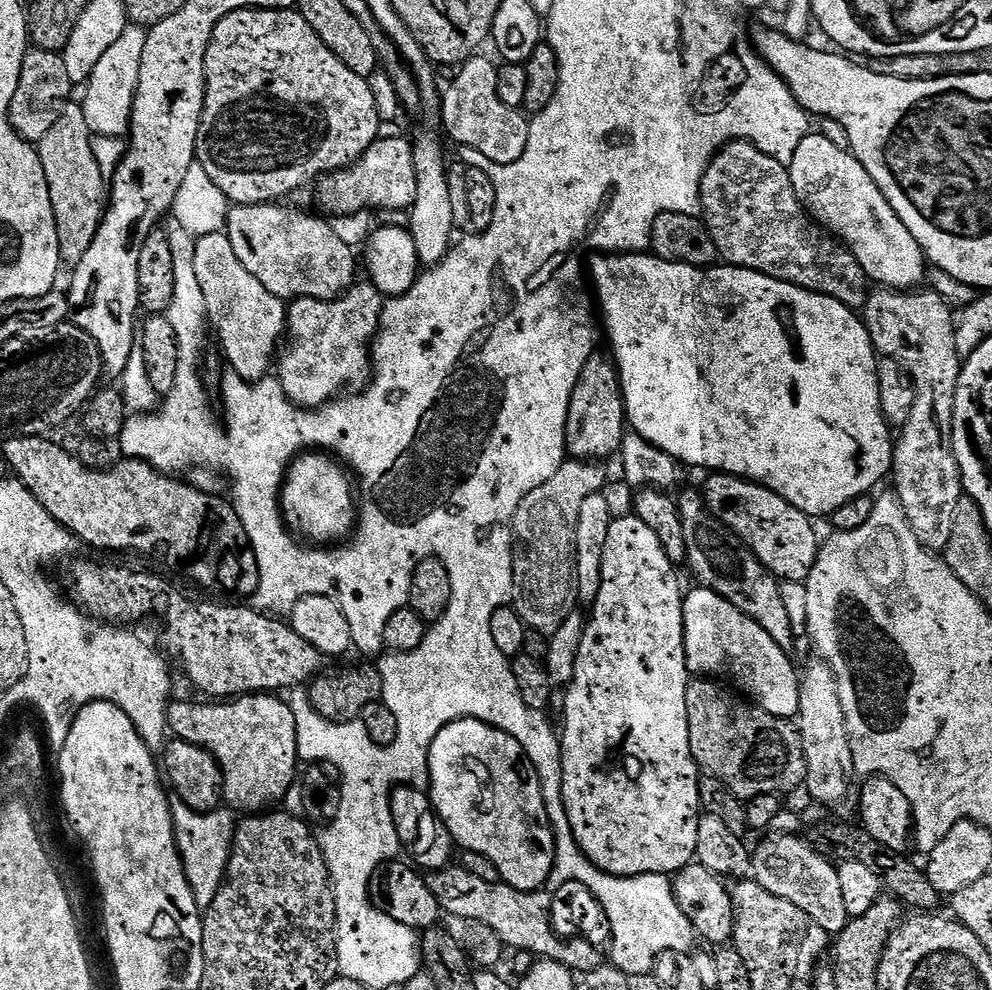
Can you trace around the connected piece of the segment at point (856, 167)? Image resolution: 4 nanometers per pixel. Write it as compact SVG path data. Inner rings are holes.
M809 134L794 150L790 171L794 190L805 208L833 236L847 244L869 281L893 290L912 290L923 285L923 250L851 151L839 148L824 134Z

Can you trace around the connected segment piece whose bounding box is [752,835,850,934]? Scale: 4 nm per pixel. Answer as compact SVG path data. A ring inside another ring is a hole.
M803 835L772 836L761 842L752 852L752 876L770 894L778 894L778 898L786 898L786 902L794 902L822 930L830 934L841 932L849 922L846 905L842 902L842 889L836 873L837 865L826 859L818 850L814 850Z

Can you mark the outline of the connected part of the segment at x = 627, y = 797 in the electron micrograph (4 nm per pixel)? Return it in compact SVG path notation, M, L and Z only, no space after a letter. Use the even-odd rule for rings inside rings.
M635 514L623 516L620 519L613 519L610 526L610 534L606 538L606 550L602 554L602 586L598 590L598 598L590 605L590 611L587 613L586 619L588 625L582 634L582 646L578 650L578 662L574 666L574 678L571 684L567 685L564 696L564 730L559 737L562 754L562 798L566 806L566 818L570 818L570 830L574 830L574 838L578 842L578 846L588 858L590 862L594 862L594 866L601 868L603 872L608 872L612 876L641 876L642 874L662 874L668 876L675 874L685 868L686 865L693 863L696 859L696 847L698 846L698 822L702 815L702 805L700 802L700 781L702 779L702 769L696 765L696 759L690 754L690 726L688 725L688 715L686 714L686 690L690 673L688 671L688 663L686 662L686 650L684 649L684 598L685 593L680 592L680 580L676 577L678 572L677 565L670 562L670 558L666 556L666 550L662 550L662 542L658 542L657 535L654 530L650 530L650 526L646 526L646 522L642 522Z

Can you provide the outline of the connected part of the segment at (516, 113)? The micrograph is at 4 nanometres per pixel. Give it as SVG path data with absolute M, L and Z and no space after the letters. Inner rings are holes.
M477 54L459 65L457 72L460 73L442 92L439 108L444 119L443 131L446 136L448 131L447 139L452 139L460 148L478 150L478 154L486 154L486 158L495 164L513 164L526 154L530 120L521 109L506 106L506 102L498 98L498 64L492 60L487 60L484 54Z

